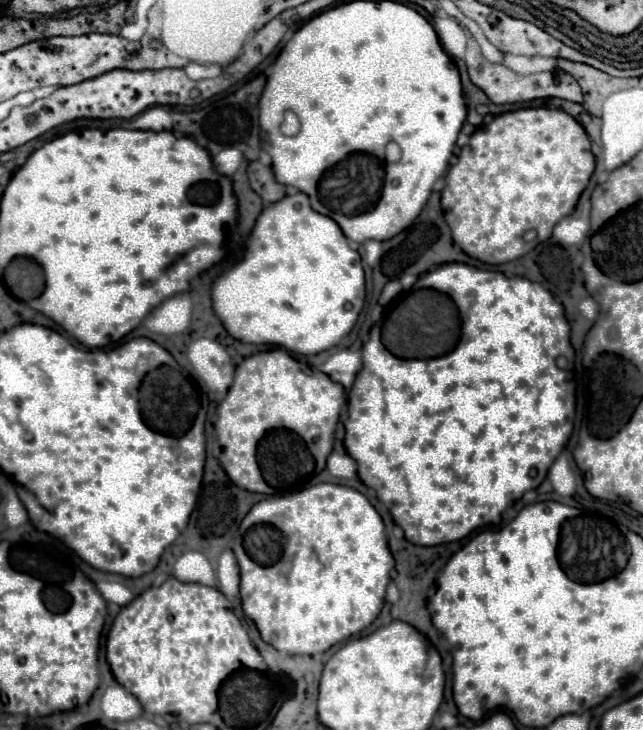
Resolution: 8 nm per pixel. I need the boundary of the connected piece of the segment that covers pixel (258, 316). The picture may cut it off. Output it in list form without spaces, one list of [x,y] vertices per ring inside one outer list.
[[[286,195],[282,201],[266,207],[250,235],[246,255],[230,271],[224,271],[214,287],[214,313],[222,319],[226,331],[244,343],[272,343],[292,353],[316,355],[326,351],[348,335],[364,307],[364,269],[360,253],[350,249],[348,239],[334,219],[320,215],[310,207],[308,195]]]

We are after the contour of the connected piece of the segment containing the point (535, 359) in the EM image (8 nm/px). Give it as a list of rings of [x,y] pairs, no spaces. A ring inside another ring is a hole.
[[[446,263],[422,275],[418,283],[414,285],[414,289],[422,289],[422,287],[432,287],[442,293],[448,293],[458,305],[462,323],[468,323],[468,331],[476,327],[476,335],[468,339],[460,337],[458,345],[448,355],[432,355],[432,357],[422,357],[422,359],[398,359],[390,351],[384,351],[381,330],[378,326],[374,326],[370,331],[368,343],[362,347],[364,367],[358,375],[358,381],[354,381],[354,387],[348,393],[350,417],[346,421],[344,445],[350,457],[358,463],[358,477],[378,493],[380,501],[388,505],[396,523],[404,529],[406,539],[416,545],[440,545],[440,543],[464,539],[478,527],[498,525],[504,509],[516,497],[522,497],[526,491],[536,489],[546,479],[550,465],[564,449],[574,427],[574,407],[576,406],[575,391],[572,391],[574,383],[568,381],[566,371],[556,365],[558,357],[574,357],[574,349],[570,343],[570,325],[564,317],[564,307],[540,283],[528,281],[524,277],[508,279],[498,271],[486,271],[486,269],[466,265],[466,263]]]

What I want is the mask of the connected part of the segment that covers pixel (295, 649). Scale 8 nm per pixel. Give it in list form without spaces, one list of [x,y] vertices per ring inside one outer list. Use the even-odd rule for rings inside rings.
[[[318,483],[314,487],[308,487],[308,489],[292,493],[292,495],[264,499],[264,501],[256,503],[248,511],[248,515],[242,519],[240,535],[242,535],[242,547],[246,551],[246,555],[238,557],[240,577],[242,577],[242,583],[240,583],[242,607],[244,607],[244,613],[256,621],[262,639],[266,643],[270,643],[272,647],[276,647],[278,651],[288,653],[288,655],[324,653],[332,645],[336,645],[338,641],[344,641],[344,639],[360,633],[364,627],[368,627],[378,617],[378,613],[380,613],[380,609],[384,605],[384,595],[386,595],[386,587],[390,583],[390,573],[392,573],[392,567],[394,567],[394,559],[392,559],[392,553],[388,549],[382,517],[378,515],[378,511],[372,507],[372,503],[360,491],[356,491],[352,487],[336,485],[336,483]]]

